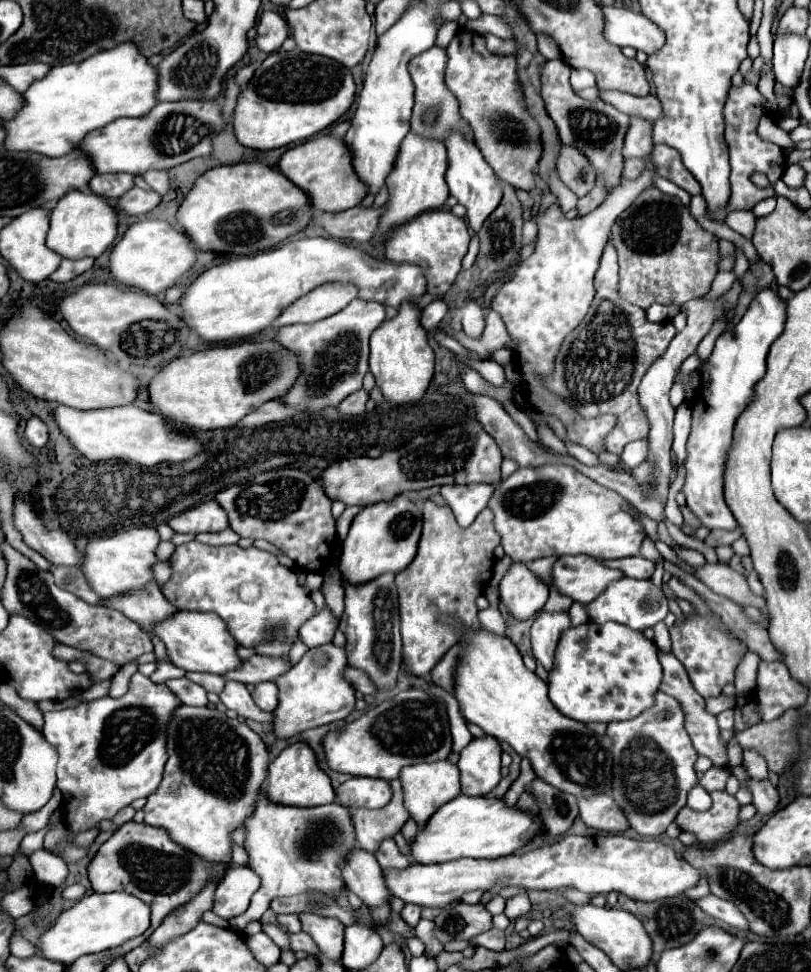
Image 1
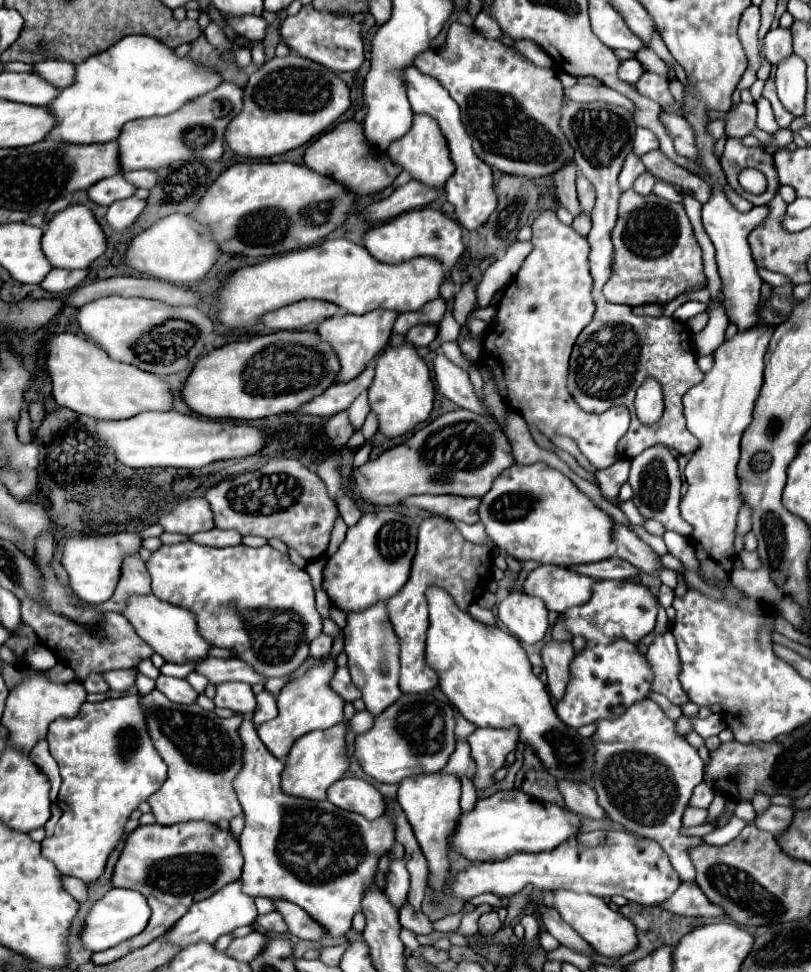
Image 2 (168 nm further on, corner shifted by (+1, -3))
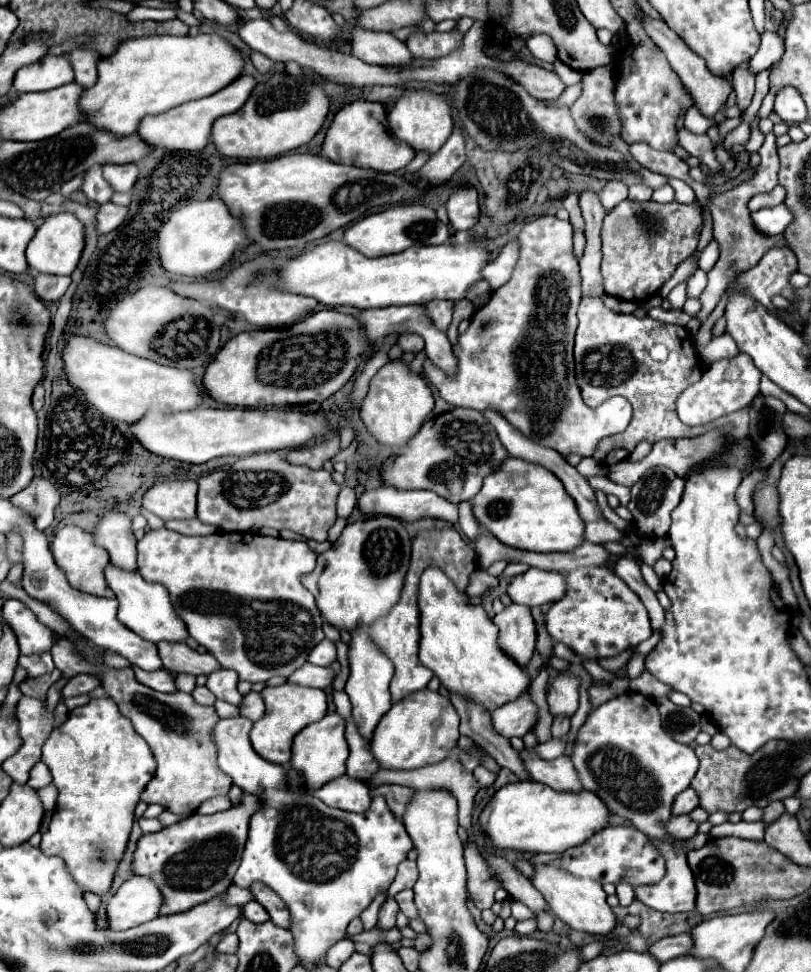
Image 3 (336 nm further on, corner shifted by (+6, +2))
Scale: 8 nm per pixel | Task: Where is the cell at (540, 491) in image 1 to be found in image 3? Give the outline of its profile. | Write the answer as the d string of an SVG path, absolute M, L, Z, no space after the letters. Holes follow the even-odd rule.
M510 457L500 465L500 471L484 479L480 495L472 499L472 511L480 525L508 547L536 553L570 553L584 543L584 521L560 479L524 459Z

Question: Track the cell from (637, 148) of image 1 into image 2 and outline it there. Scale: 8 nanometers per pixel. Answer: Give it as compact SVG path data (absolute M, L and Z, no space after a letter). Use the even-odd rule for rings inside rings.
M633 152L627 156L621 176L619 176L619 184L621 184L621 192L627 192L629 188L633 188L633 182L637 180L639 174L645 172L645 166L641 162L641 158L637 158Z

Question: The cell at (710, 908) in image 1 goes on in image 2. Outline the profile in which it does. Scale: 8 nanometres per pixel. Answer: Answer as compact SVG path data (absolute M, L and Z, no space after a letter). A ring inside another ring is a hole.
M681 882L677 892L669 900L661 902L661 908L681 916L723 916L723 910L711 904L697 884L685 882Z

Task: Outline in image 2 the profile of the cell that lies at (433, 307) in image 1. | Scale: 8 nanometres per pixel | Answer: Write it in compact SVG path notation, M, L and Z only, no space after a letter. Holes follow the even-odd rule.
M423 324L423 326L415 326L411 328L407 334L405 334L405 340L415 346L415 348L421 348L421 346L429 346L437 336L437 328L435 326L429 326L429 324Z

